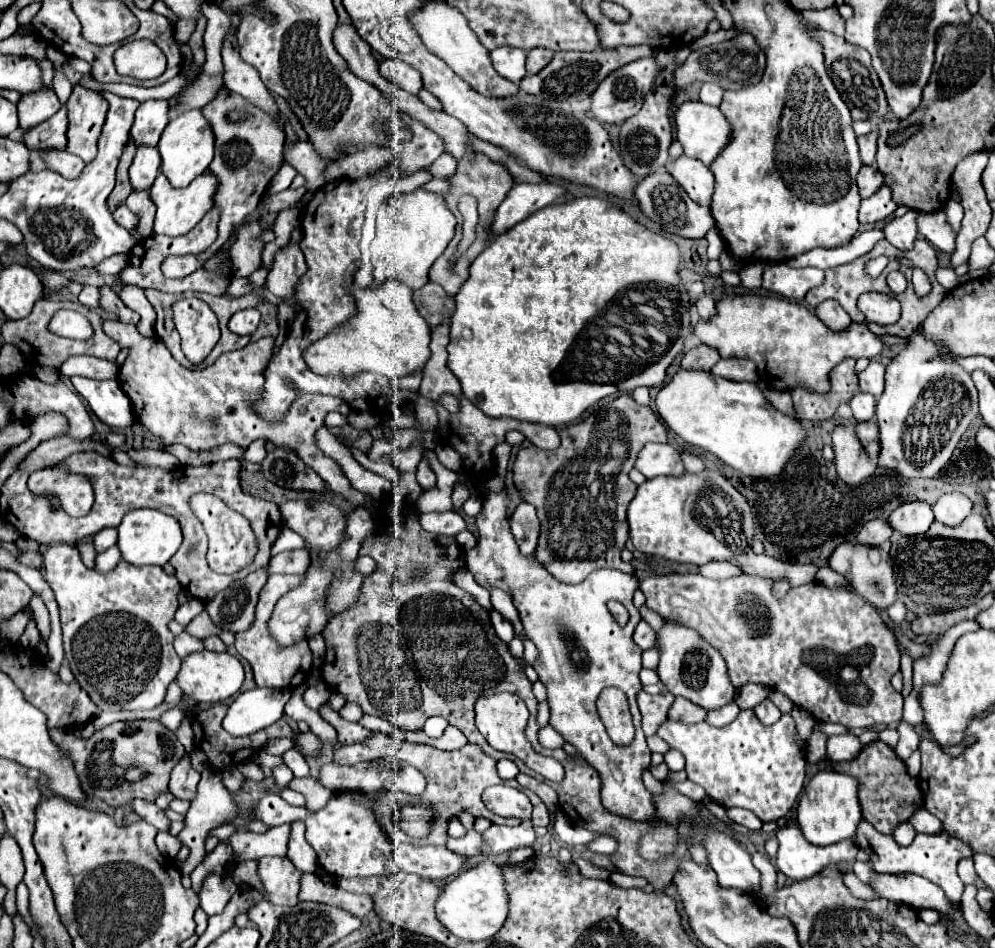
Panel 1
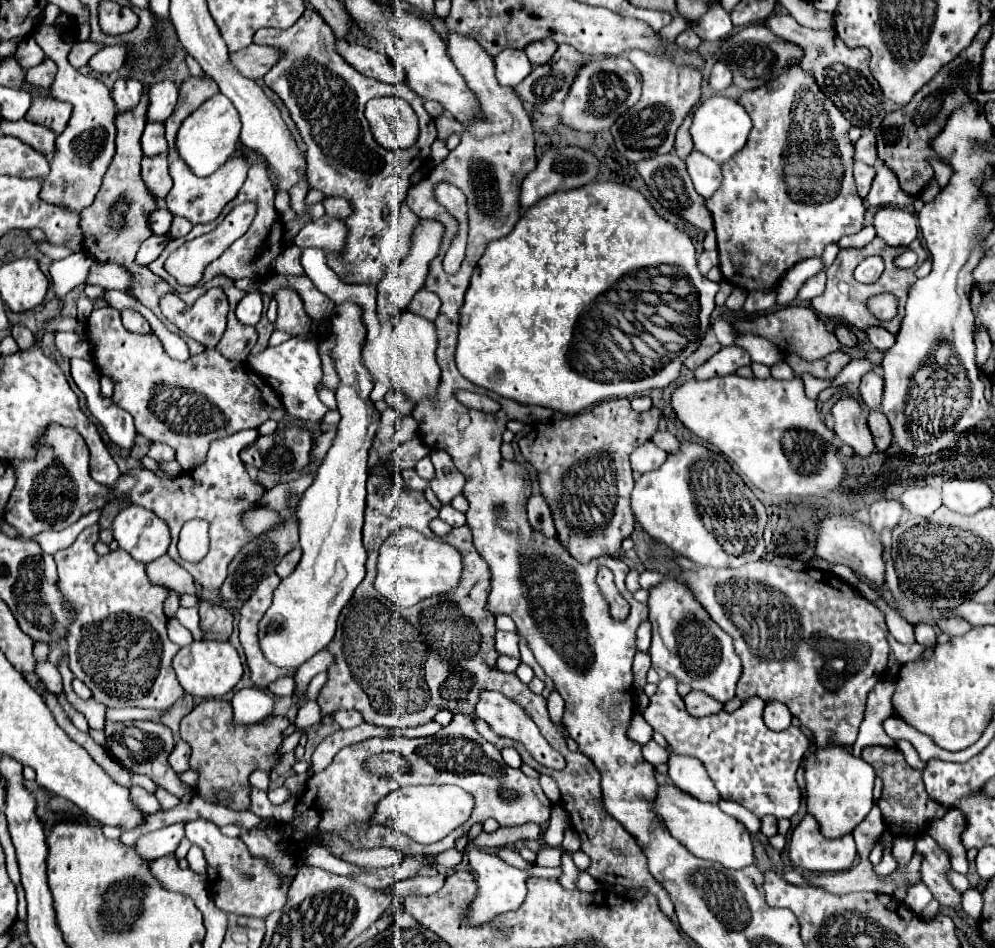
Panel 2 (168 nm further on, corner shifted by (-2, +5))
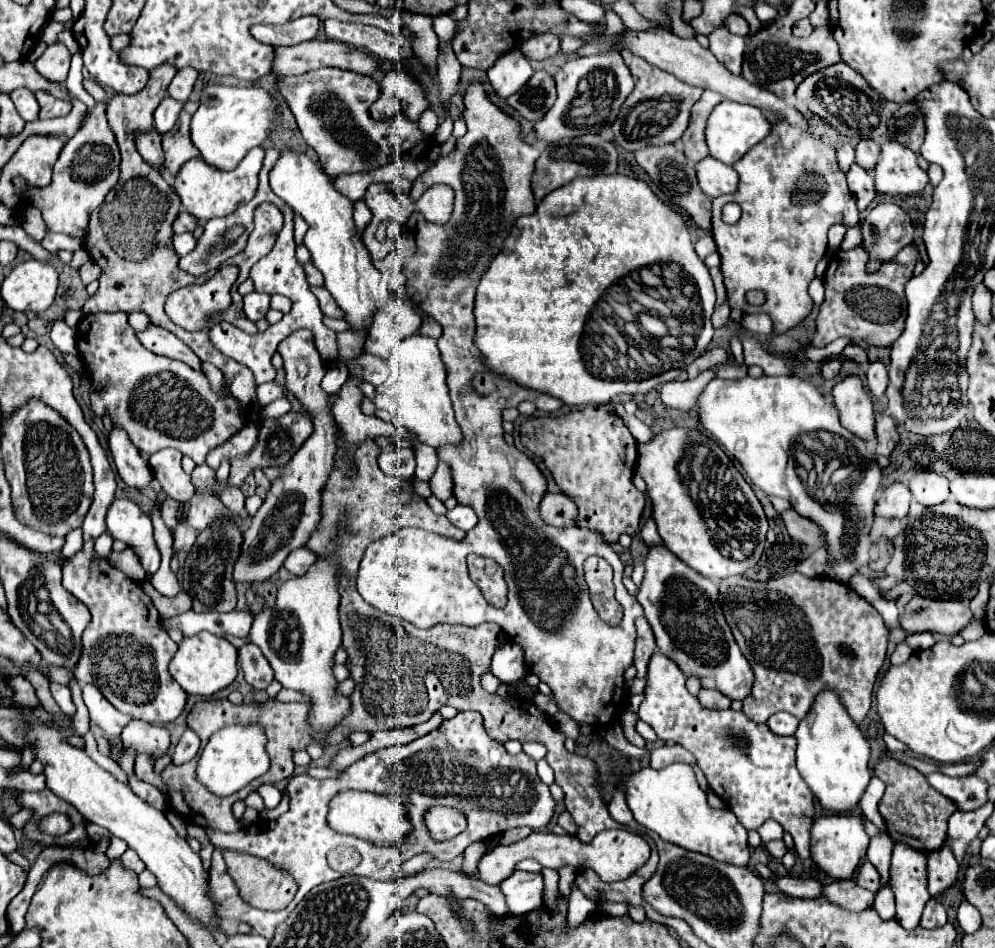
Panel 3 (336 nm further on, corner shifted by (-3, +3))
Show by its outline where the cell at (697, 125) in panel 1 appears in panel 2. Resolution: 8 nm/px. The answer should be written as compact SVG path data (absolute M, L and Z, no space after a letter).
M710 96L706 100L702 100L694 110L692 110L692 126L690 126L690 136L694 140L694 150L710 156L712 160L716 160L718 164L730 160L738 150L744 148L746 140L748 140L748 132L752 128L750 116L746 114L746 110L734 102L732 98L726 96Z

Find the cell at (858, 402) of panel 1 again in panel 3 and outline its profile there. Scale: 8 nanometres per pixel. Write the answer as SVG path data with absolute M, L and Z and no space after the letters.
M873 362L869 364L869 370L867 370L867 386L871 390L871 394L875 398L881 398L887 390L887 384L889 384L889 376L887 376L887 368L883 362Z

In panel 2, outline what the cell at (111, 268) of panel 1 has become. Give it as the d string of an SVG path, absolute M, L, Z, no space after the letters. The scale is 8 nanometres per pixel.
M76 252L70 254L64 260L56 260L50 266L50 276L54 282L54 290L58 298L64 298L68 290L72 290L74 286L86 284L86 276L90 272L90 266L96 260L92 256L88 256L86 252Z

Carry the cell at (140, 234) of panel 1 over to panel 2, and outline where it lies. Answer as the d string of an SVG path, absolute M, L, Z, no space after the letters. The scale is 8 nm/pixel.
M166 154L164 156L154 156L154 158L142 158L142 172L140 172L148 192L156 198L162 200L168 190L172 188L172 180L168 176L168 162Z

